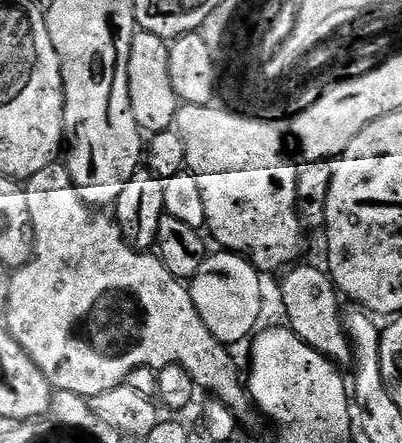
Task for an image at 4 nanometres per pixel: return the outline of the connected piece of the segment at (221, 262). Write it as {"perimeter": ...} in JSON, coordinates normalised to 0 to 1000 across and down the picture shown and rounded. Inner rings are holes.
{"perimeter":[[[522,569],[512,578],[505,603],[495,603],[495,612],[475,630],[468,655],[505,729],[515,729],[515,747],[525,747],[525,756],[535,756],[535,765],[545,765],[552,779],[580,783],[587,770],[604,767],[609,758],[617,763],[642,740],[654,625],[629,600],[629,591],[602,573],[537,569]]]}

